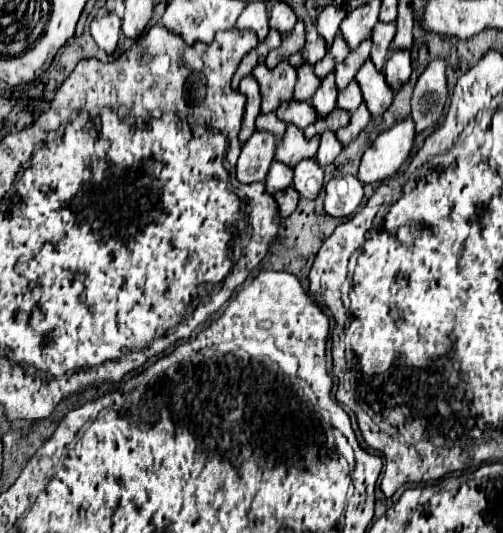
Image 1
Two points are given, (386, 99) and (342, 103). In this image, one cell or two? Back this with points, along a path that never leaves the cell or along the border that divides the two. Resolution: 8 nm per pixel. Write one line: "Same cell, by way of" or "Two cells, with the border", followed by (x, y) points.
Two cells, with the border (354, 80), (358, 84), (359, 90), (362, 92), (363, 102)

